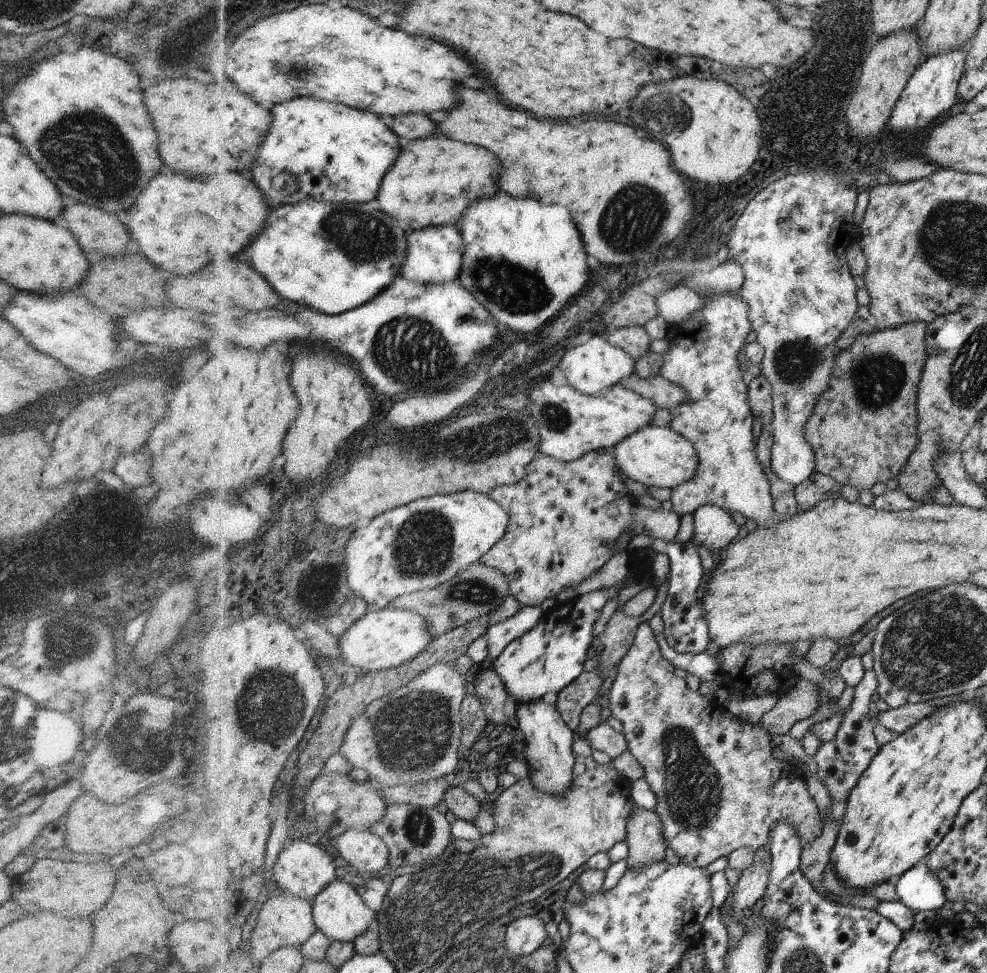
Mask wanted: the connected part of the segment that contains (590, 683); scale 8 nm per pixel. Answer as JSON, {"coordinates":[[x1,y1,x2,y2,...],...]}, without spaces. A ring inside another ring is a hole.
{"coordinates":[[591,666,589,670,581,672,576,680,557,694,559,713,564,722,571,727,572,732,578,731,579,716,582,710,596,698,603,682,604,679,599,669]]}

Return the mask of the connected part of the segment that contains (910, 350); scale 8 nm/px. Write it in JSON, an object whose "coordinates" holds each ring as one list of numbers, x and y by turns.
{"coordinates":[[912,321,907,325,895,327,894,329,876,330,869,335,861,335,852,343,851,348,840,351,839,358,835,364,835,376,828,390,823,394,819,401,820,410,816,409,815,414,809,419,803,429,805,439,811,444,815,451,815,470,823,475,828,475,840,484,850,484,855,486,860,492,863,490,871,490,877,482,886,483,888,480,896,479,908,466,909,459,912,458,919,444,918,429,918,390,920,382,922,382,923,369,926,368,928,353,928,328,930,322]]}

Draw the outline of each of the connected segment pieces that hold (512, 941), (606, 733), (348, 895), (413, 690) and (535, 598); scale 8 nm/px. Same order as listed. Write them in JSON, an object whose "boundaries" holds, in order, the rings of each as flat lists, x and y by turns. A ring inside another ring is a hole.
{"boundaries":[[[535,916,518,918,508,926,504,944,518,956,529,955,544,944,548,936,544,925]],[[600,723,583,734,594,751,607,754,612,760,627,750,623,733,614,731,615,724]],[[341,879,332,883,325,891,314,900,315,921,320,931,325,932,332,941,354,943,355,940,370,930,378,927,379,913,360,896,352,884,341,882]],[[438,663,430,667,410,684,400,690,374,701,368,710,354,723,339,754,346,757,353,768,372,772,372,780,382,782,384,786,398,784,416,784,424,780,438,780,454,774,460,766,461,746,464,725,462,709,466,694,466,680,454,668,454,664]],[[606,450,588,453,578,461,561,461,538,452,522,481,492,489,490,496,510,513,510,526,503,540,498,542,480,563,503,571,510,582,510,594,522,607,540,607,546,599,556,598,562,590,575,590,618,552,616,540,624,532,629,532,632,538,638,534,649,534,654,544,662,546,673,542,680,528,681,516,674,511,634,504,630,490,618,474,615,456]]]}

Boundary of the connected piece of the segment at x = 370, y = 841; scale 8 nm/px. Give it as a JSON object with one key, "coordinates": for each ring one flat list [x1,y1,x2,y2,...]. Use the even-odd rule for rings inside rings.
{"coordinates":[[352,828,350,832,332,842,354,871,382,872,392,863,388,843,372,830]]}

